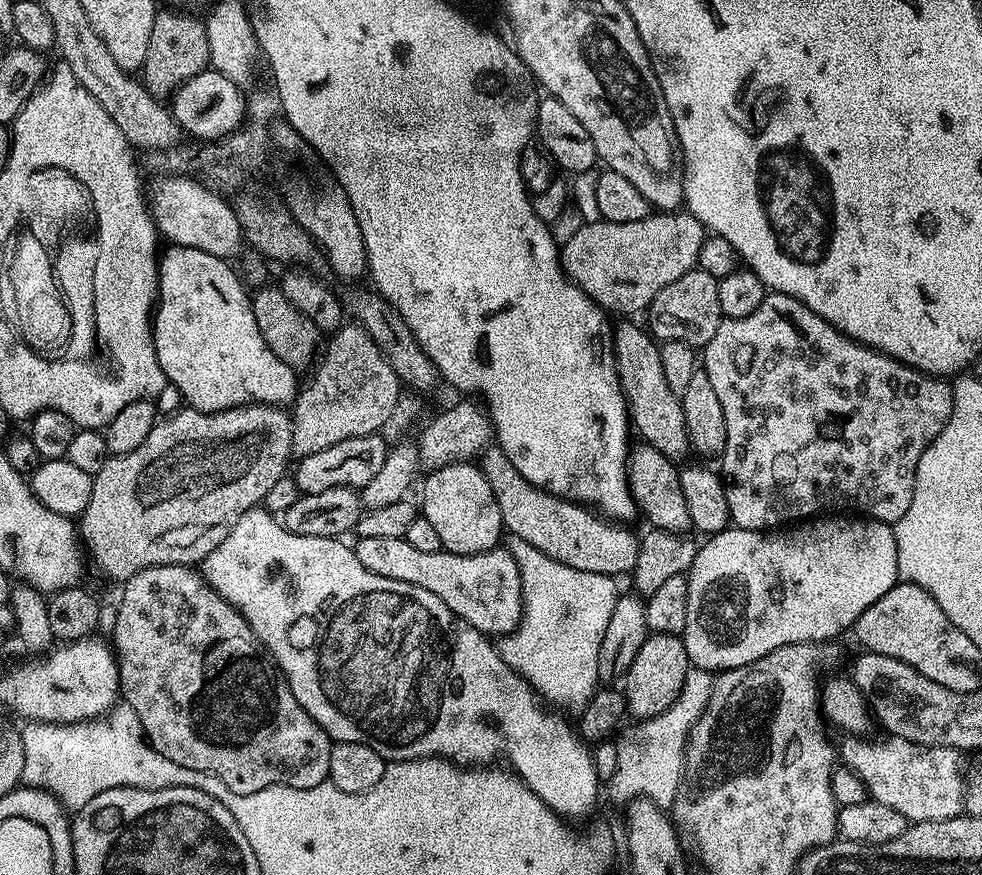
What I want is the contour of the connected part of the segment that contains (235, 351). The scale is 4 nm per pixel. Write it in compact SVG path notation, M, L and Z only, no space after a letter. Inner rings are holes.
M177 244L165 247L159 253L160 262L160 291L152 318L152 341L158 358L158 366L162 366L162 374L169 385L172 384L184 395L183 403L190 408L197 408L199 412L221 412L227 408L238 408L246 404L274 404L277 406L288 406L296 399L298 391L298 380L296 384L297 369L286 366L266 342L262 342L262 334L258 334L258 322L254 322L254 310L252 309L252 297L249 289L244 289L242 281L236 277L236 272L229 261L218 258L214 254L206 254L206 250L194 250L183 248Z

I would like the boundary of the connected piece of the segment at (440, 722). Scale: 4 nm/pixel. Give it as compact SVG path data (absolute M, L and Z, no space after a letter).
M257 506L242 514L242 518L234 522L230 534L226 534L226 538L222 538L222 542L218 542L218 546L214 546L210 554L206 554L202 562L202 575L204 581L219 596L226 598L226 602L230 602L243 614L244 621L256 635L261 649L276 665L280 675L290 686L294 698L298 698L302 710L306 710L306 714L310 714L310 718L314 718L314 722L322 726L329 740L365 743L387 762L424 760L428 756L435 756L451 760L457 766L488 766L491 765L488 764L491 760L498 759L505 752L512 763L511 771L520 777L526 787L534 790L534 794L538 794L538 798L542 798L542 802L546 802L550 810L554 810L561 818L590 815L596 808L596 795L602 792L602 783L595 774L593 753L580 732L554 713L547 712L552 710L545 707L531 684L527 684L513 668L506 666L493 641L453 614L450 606L442 602L442 598L430 594L430 590L422 590L422 586L410 586L410 582L398 582L394 578L382 578L382 574L370 574L370 570L366 570L362 562L358 562L355 551L349 545L347 548L344 543L343 539L334 536L296 536L273 513Z

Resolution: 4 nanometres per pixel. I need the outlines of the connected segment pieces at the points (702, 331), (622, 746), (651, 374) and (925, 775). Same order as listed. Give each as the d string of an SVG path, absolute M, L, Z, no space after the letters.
M691 268L686 274L682 274L682 278L670 282L666 290L658 290L654 302L646 309L647 331L660 342L686 342L697 350L703 349L710 342L710 338L714 338L714 330L718 330L722 319L718 306L719 285L719 280L715 280L702 269Z
M689 667L678 698L674 698L674 702L670 702L670 706L662 710L662 714L641 720L635 725L637 728L624 728L619 733L621 736L615 741L618 762L606 792L620 806L627 805L630 800L643 798L654 802L659 808L671 809L676 791L680 788L680 780L684 776L684 742L688 739L689 730L706 710L713 679L713 673Z
M616 324L614 328L614 335L612 338L612 352L616 356L616 373L620 379L620 388L624 391L624 401L628 403L628 415L630 417L631 427L640 435L639 439L643 443L654 446L654 450L658 450L662 454L666 454L668 459L676 462L679 461L679 456L689 455L690 445L688 443L688 431L686 430L686 414L682 410L682 402L680 401L680 393L670 390L669 384L666 383L666 373L662 370L662 354L660 353L660 344L643 327L640 328L636 324Z
M845 735L844 741L838 744L838 756L842 761L843 767L848 768L854 774L858 774L858 778L862 778L864 785L868 787L868 794L871 799L882 802L882 806L890 806L893 810L898 810L898 814L902 814L909 822L930 822L931 820L949 820L964 812L964 793L966 791L966 767L964 768L965 753L959 748L926 748L923 743L915 744L914 742L906 742L906 738L898 738L889 735L886 740L872 740L873 738L861 738L859 736Z

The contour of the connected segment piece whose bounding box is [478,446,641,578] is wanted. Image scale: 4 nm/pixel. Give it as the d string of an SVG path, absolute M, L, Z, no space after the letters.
M498 446L485 448L478 466L494 490L508 536L530 542L530 546L534 546L534 550L542 550L546 558L554 558L554 562L562 562L562 566L574 566L574 570L606 574L613 578L633 571L638 561L641 537L632 533L627 523L613 522L591 507L577 504L574 500L563 500L544 488L526 482L526 478L514 470L514 462L510 462Z

